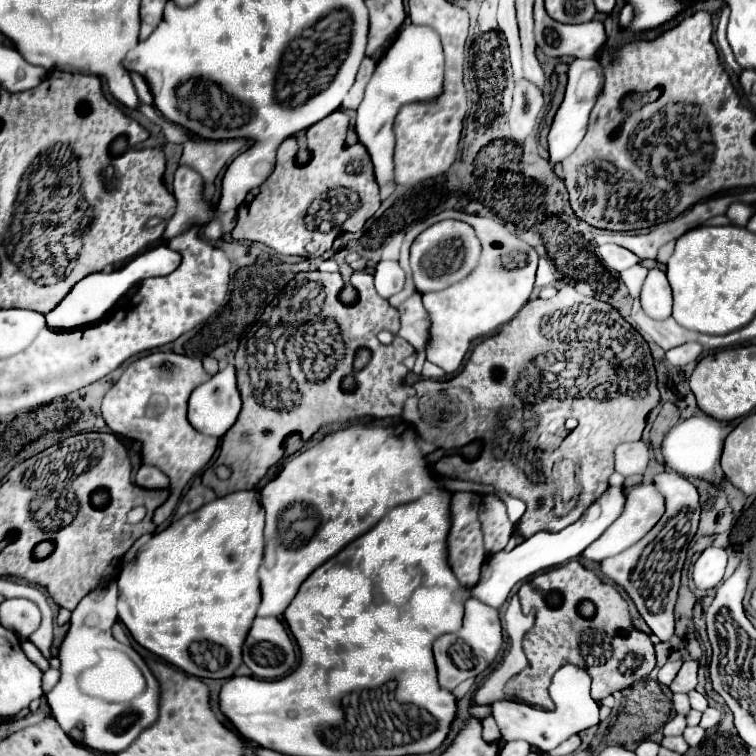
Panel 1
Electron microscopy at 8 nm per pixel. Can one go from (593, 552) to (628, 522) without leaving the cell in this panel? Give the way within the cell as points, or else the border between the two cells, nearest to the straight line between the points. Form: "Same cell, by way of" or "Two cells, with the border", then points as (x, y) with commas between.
Same cell, by way of (613, 541)

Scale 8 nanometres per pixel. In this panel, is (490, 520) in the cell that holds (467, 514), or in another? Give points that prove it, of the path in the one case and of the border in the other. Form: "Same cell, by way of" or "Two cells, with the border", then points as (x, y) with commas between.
Two cells, with the border (483, 495), (482, 502), (480, 504), (480, 511), (478, 512), (478, 518), (481, 522), (482, 532), (484, 535), (484, 548), (487, 556)

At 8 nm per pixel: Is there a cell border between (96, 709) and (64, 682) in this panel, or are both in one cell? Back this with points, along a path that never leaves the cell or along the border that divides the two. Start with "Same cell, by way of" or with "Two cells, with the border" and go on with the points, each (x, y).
Same cell, by way of (95, 709)

